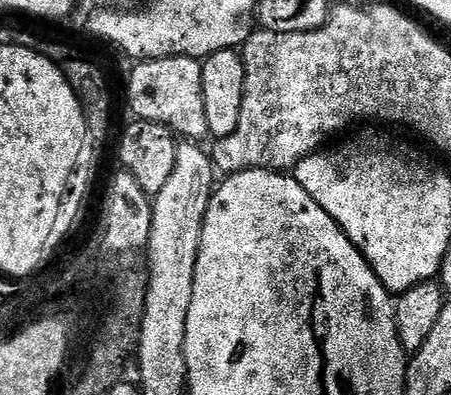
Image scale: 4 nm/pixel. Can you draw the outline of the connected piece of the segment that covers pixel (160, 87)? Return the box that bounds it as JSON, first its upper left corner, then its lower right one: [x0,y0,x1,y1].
[129,56,210,144]

